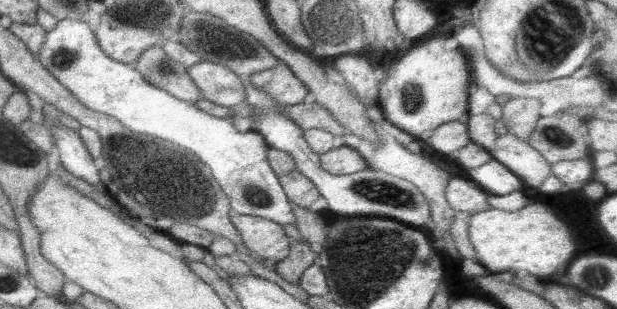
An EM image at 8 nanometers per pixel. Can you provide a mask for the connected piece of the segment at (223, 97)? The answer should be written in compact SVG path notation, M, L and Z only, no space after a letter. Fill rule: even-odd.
M196 62L188 68L188 76L200 90L200 96L218 106L224 108L242 106L248 96L244 80L240 80L236 72L228 70L222 64Z

